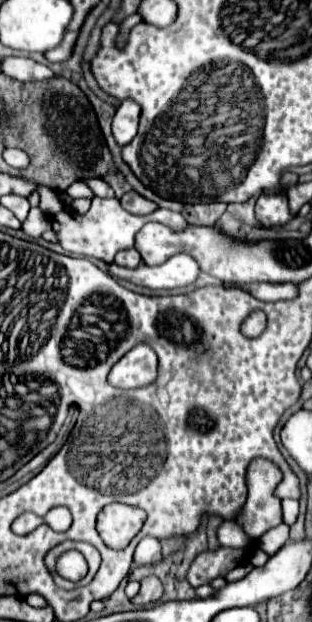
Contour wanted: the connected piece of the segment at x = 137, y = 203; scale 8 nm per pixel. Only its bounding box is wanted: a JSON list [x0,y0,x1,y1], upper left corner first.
[122,191,158,215]

